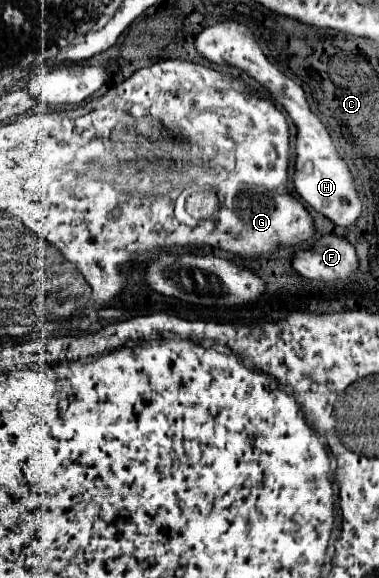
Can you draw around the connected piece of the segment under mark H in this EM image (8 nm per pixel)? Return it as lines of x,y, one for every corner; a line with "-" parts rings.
222,21
206,27
200,35
194,39
196,51
200,57
214,65
230,65
242,69
248,77
258,81
266,91
270,91
272,99
284,107
284,111
292,117
296,125
296,165
294,165
294,189
296,193
318,213
328,217
340,227
350,227
356,223
356,219
362,213
362,201
358,199
354,191
354,183
350,177
350,171
344,163
344,159
338,155
330,133
326,125
310,111
306,103
306,95
300,85
296,85
292,79
288,79
284,73
280,73
262,53
258,43
254,41
254,35
248,27
236,23
236,21

